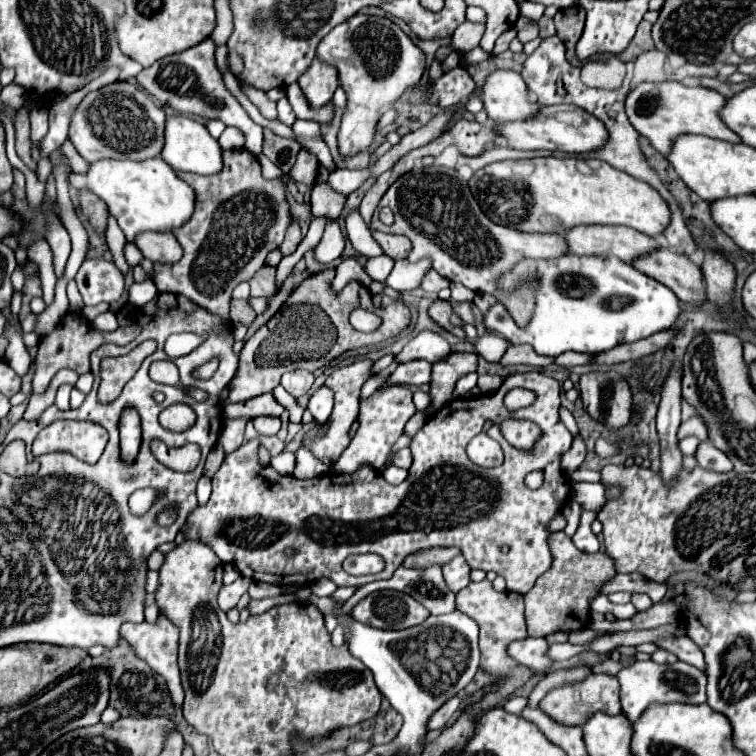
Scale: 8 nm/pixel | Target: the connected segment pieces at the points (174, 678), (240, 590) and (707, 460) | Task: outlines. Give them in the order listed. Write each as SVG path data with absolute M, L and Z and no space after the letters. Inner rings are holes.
M160 613L158 617L158 623L156 625L150 625L150 623L140 623L140 625L134 625L134 623L124 623L122 625L122 639L126 639L136 655L140 659L144 659L156 673L160 673L166 683L168 683L168 689L170 689L170 695L172 695L172 701L176 707L182 707L184 703L184 691L182 691L182 683L180 683L180 671L178 671L178 663L176 663L176 651L178 651L178 629Z
M238 577L232 585L224 585L224 587L220 589L220 593L218 593L218 603L220 603L222 611L228 611L228 609L236 607L238 599L248 591L250 583L252 583L252 581L246 579L246 577Z
M702 441L696 449L696 461L702 469L710 469L710 471L716 471L716 473L728 473L734 469L734 465L730 463L730 459L718 451L710 441Z

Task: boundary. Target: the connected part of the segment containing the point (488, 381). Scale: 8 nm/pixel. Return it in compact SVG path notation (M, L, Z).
M480 375L478 377L478 387L482 393L492 393L498 389L498 385L500 385L500 381L494 379L492 375Z

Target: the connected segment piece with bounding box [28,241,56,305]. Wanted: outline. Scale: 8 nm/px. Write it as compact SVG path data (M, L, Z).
M38 241L38 243L30 245L28 247L28 259L38 265L42 289L44 289L44 301L46 301L46 305L50 305L54 299L54 285L56 285L56 273L54 273L50 245L46 241Z

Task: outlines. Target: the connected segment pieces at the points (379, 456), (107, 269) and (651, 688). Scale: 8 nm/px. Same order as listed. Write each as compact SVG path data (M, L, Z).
M388 385L384 389L374 391L370 397L360 399L360 411L356 417L358 431L350 441L350 445L340 455L340 459L330 469L334 473L352 473L362 465L372 465L374 469L380 469L386 463L394 443L404 433L404 425L414 413L416 405L412 401L412 389L406 385Z
M86 259L76 273L84 305L114 303L124 293L124 277L112 261Z
M634 661L632 665L622 667L616 677L620 681L622 713L630 721L640 719L642 711L646 711L650 703L690 703L690 705L706 703L706 675L682 661L676 661L674 665L658 665L654 661Z

